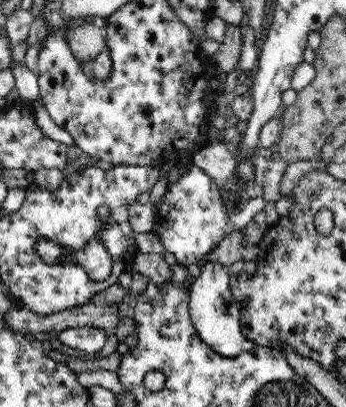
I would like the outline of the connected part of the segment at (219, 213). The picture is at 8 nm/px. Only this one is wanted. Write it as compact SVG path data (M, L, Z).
M192 165L186 175L178 183L172 183L168 193L164 195L164 203L158 207L158 215L154 219L154 231L160 235L163 251L173 253L179 264L194 267L202 255L212 252L220 241L234 231L240 231L262 211L267 204L264 198L252 198L244 204L240 211L234 212L226 207L220 188L206 173Z

